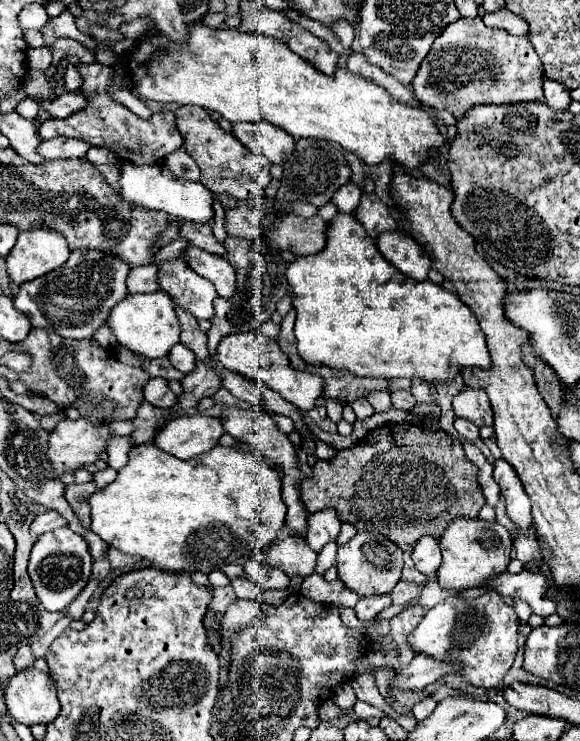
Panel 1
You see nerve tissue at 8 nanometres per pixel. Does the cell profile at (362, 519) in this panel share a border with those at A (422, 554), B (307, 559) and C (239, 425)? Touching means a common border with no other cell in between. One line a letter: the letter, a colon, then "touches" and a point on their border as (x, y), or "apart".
A: touches (421, 537)
B: apart
C: touches (299, 497)

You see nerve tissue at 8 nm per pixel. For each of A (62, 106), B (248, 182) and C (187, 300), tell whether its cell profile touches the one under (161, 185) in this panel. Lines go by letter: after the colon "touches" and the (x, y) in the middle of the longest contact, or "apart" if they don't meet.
A: apart
B: touches (207, 188)
C: apart

